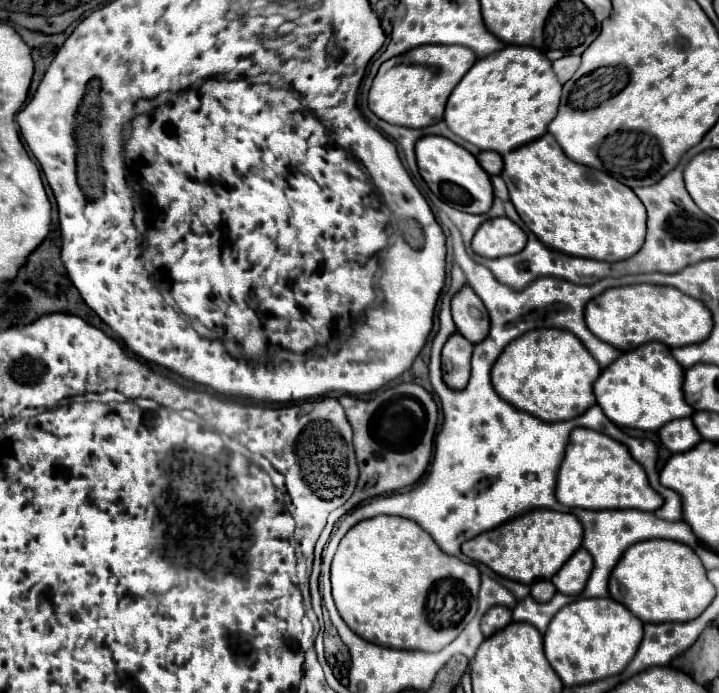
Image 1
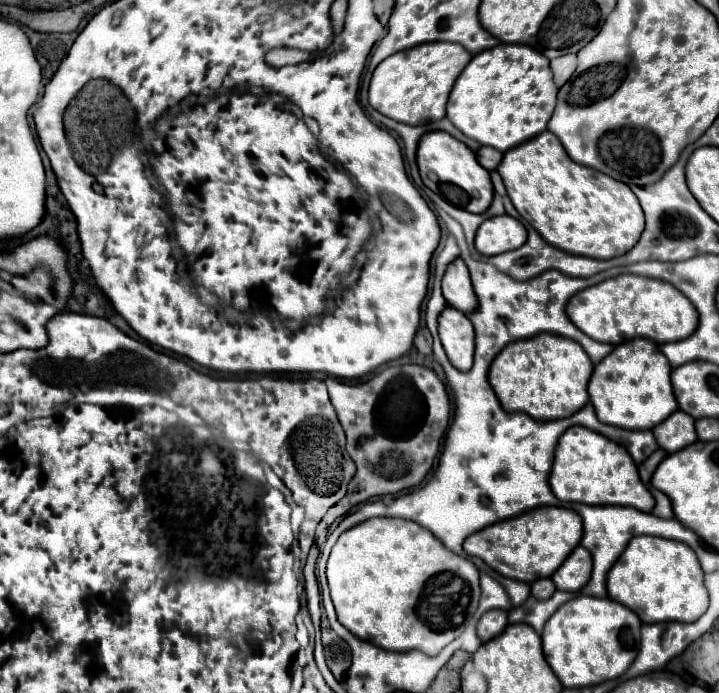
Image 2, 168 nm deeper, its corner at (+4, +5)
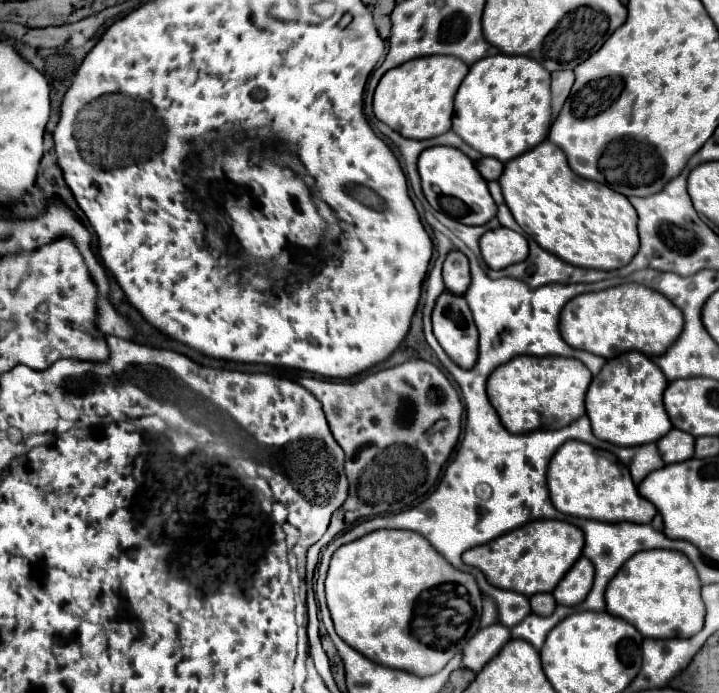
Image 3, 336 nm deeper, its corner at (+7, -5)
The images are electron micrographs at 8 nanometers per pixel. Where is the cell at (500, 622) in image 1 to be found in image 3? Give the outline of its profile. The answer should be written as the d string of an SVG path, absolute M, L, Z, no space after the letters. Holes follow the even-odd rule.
M491 624L481 628L463 648L463 668L479 672L491 658L499 654L499 650L509 642L511 632L507 626Z

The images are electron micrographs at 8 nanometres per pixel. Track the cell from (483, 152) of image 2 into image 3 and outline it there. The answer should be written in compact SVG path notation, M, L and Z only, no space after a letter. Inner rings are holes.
M481 158L477 160L477 170L485 180L497 180L503 172L503 162L499 162L497 158Z

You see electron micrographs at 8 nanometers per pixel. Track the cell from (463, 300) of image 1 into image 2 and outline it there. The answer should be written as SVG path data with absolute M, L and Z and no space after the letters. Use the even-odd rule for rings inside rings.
M456 258L446 270L444 280L442 280L442 294L448 302L448 306L452 306L464 314L476 312L478 298L474 294L472 282L470 282L468 268L460 258Z

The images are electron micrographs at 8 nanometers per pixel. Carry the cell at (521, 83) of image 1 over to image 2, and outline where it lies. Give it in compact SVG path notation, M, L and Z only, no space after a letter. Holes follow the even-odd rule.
M498 44L476 54L458 76L448 98L446 118L468 138L506 152L546 130L556 94L546 56L524 44Z

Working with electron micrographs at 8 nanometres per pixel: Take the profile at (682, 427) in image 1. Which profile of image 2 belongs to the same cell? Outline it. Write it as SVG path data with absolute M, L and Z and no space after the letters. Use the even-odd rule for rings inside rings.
M676 410L670 418L658 424L652 432L656 436L658 446L664 448L668 454L678 452L680 448L686 448L688 444L694 444L698 440L692 416L680 410Z

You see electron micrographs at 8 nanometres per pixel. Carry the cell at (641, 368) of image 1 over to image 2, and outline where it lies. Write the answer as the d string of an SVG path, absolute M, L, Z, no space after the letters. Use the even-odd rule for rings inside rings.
M634 338L618 344L600 364L594 366L594 374L588 384L590 402L594 404L598 420L626 430L652 430L678 410L676 398L672 396L670 372L672 366L656 342Z

